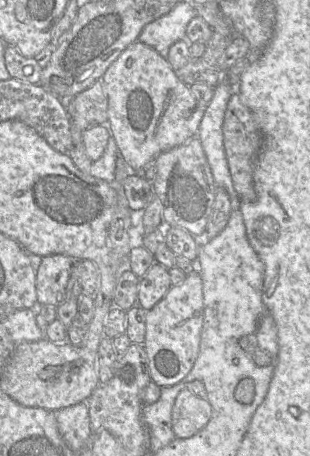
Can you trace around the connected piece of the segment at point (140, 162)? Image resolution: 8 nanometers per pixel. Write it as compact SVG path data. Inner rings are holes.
M139 40L129 45L101 78L108 98L108 121L121 156L130 170L139 172L157 156L197 137L206 107L197 101L190 87L177 76L169 62L152 47Z

